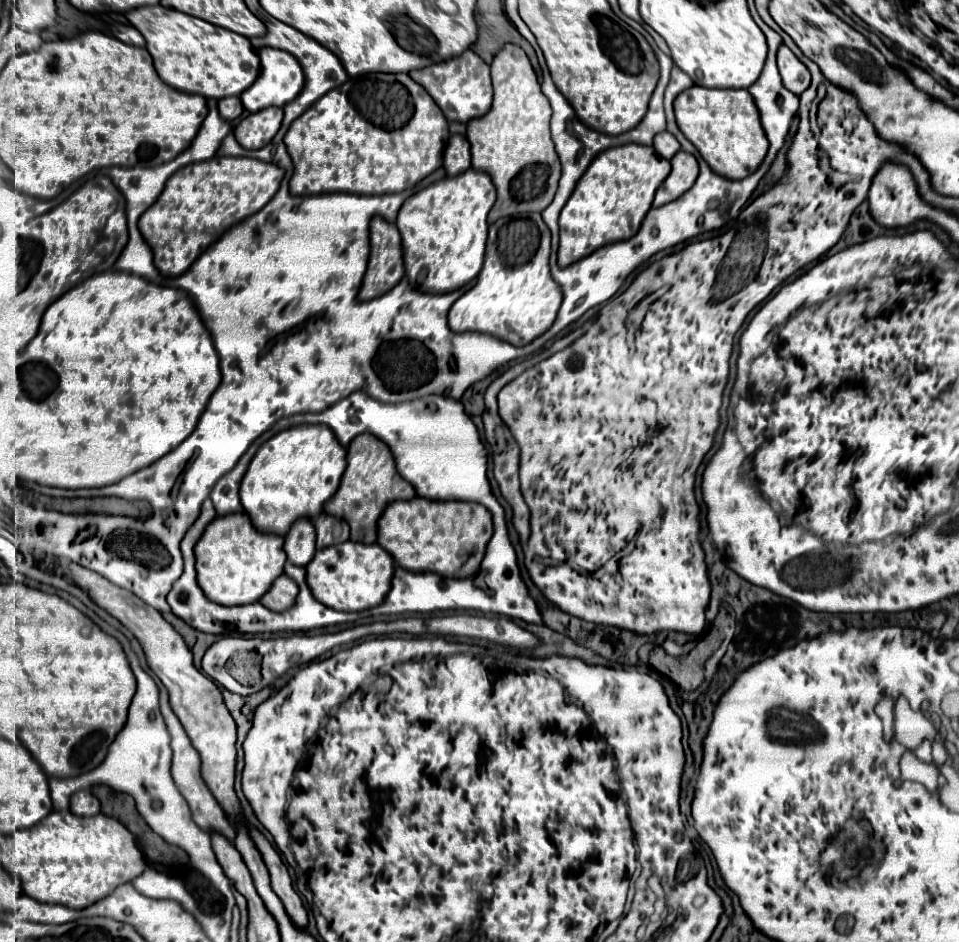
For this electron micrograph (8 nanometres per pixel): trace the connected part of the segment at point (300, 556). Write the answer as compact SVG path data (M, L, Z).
M299 518L285 534L283 550L295 566L305 566L315 556L315 528L309 518Z

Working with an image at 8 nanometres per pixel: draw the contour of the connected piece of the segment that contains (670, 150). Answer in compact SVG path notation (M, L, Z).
M659 132L657 136L655 136L655 140L653 140L653 148L663 156L663 158L671 158L681 146L679 146L679 142L675 140L675 136L671 134L671 132Z

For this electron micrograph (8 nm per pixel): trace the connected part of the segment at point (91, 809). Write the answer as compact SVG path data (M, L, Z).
M79 790L71 796L71 812L79 816L91 816L99 812L99 800L89 790Z

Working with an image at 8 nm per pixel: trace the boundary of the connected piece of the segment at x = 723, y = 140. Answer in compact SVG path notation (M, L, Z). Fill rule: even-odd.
M691 86L675 98L673 106L679 130L699 150L711 170L719 172L719 176L741 180L755 172L759 162L765 158L767 138L761 128L753 96L747 90Z

